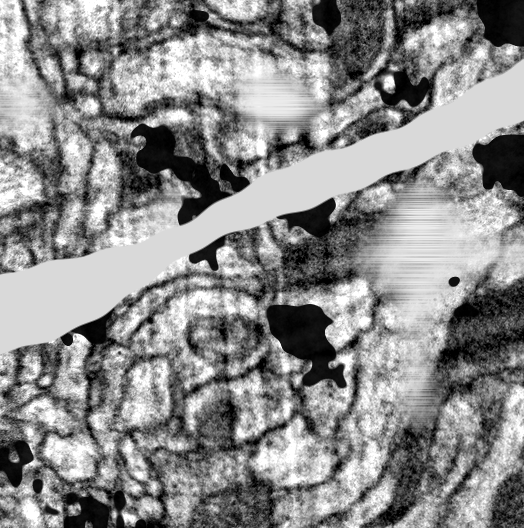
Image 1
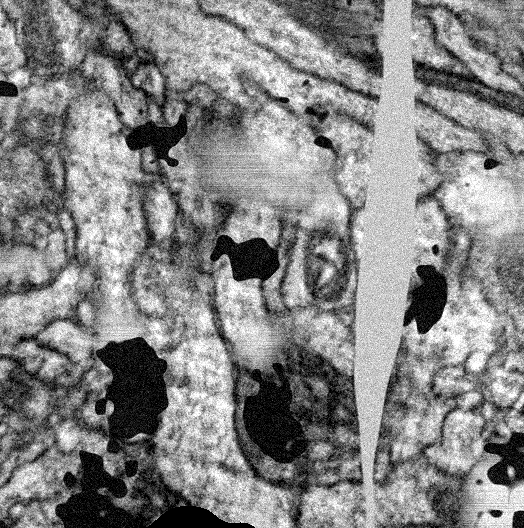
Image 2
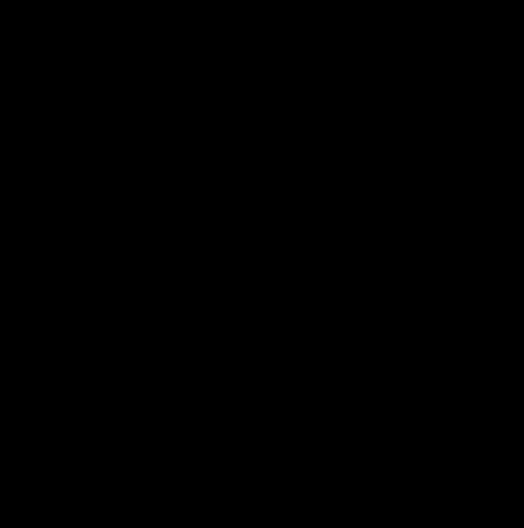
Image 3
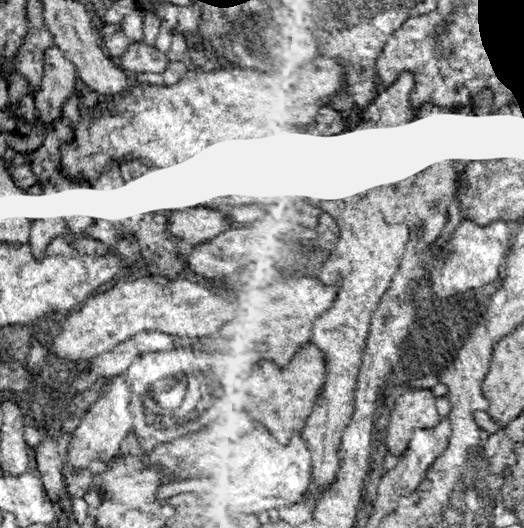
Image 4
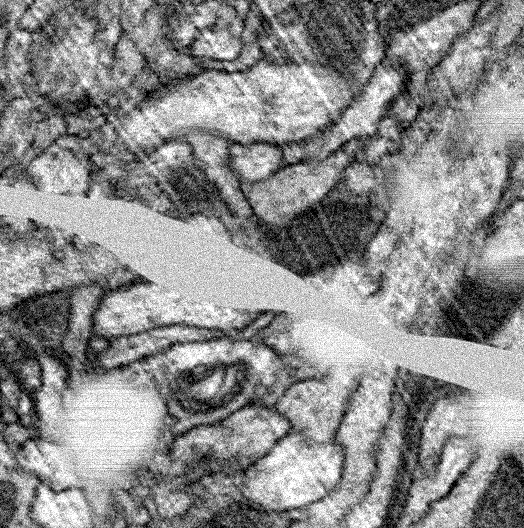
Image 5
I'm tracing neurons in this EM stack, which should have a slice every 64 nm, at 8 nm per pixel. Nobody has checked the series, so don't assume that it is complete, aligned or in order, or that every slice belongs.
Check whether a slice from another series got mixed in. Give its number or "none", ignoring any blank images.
none

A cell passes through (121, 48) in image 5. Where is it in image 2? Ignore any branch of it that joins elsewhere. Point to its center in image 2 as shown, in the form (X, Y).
(83, 346)

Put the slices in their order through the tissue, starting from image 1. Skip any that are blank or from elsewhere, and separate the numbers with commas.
1, 5, 4, 2

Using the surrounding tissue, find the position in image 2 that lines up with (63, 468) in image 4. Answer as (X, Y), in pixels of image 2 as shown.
(400, 390)

